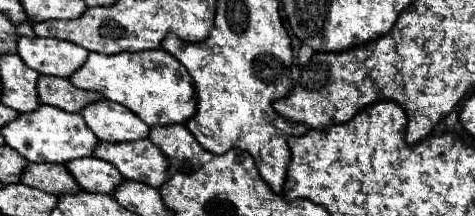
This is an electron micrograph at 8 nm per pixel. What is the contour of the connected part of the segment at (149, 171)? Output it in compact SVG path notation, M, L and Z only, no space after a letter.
M149 139L125 143L99 141L95 157L117 167L125 179L141 181L151 187L159 187L167 181L167 157Z

